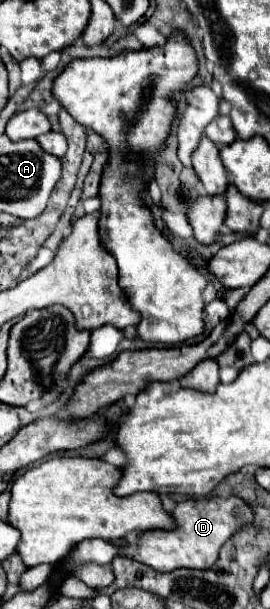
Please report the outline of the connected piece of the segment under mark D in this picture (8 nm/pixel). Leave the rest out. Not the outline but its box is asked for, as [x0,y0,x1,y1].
[73,498,253,572]

